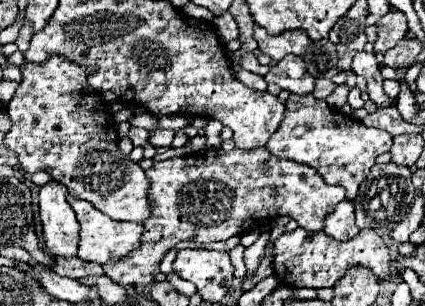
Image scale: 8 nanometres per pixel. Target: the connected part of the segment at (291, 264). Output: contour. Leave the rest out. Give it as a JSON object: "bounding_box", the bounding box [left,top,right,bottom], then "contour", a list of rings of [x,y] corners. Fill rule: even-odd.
{"bounding_box":[274,228,392,288],"contour":[[[296,228],[292,232],[284,232],[274,242],[274,276],[282,286],[288,288],[332,288],[350,266],[366,266],[378,274],[380,280],[388,278],[388,270],[392,270],[392,258],[384,240],[370,228],[360,230],[352,240],[338,242],[324,232],[306,232],[304,228]]]}

